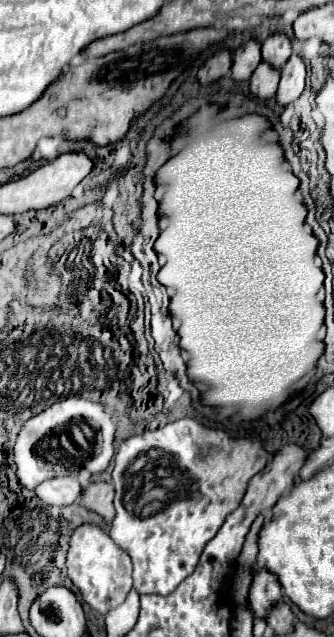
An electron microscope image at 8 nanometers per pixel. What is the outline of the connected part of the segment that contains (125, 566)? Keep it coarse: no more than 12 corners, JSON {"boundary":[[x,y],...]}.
{"boundary":[[97,525],[69,543],[67,575],[107,615],[131,591],[131,559]]}

